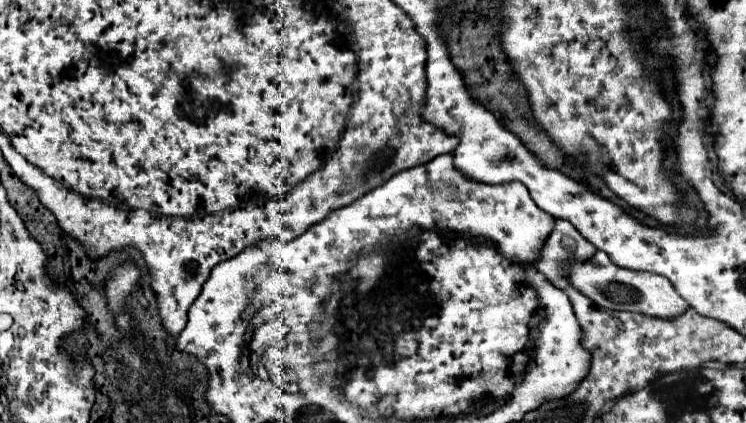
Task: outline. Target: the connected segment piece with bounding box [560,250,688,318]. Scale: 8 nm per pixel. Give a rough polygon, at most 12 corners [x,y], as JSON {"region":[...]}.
{"region":[[606,252],[568,262],[564,278],[596,306],[676,318],[688,302],[654,272]]}

